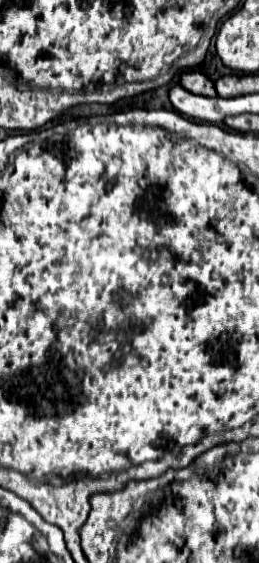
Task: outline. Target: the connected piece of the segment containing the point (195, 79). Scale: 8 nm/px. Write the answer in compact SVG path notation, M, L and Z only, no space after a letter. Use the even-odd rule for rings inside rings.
M188 71L188 73L184 73L182 79L180 79L180 85L182 85L186 91L194 93L194 95L216 97L214 83L212 83L206 75L202 75L202 73L198 73L198 71Z

